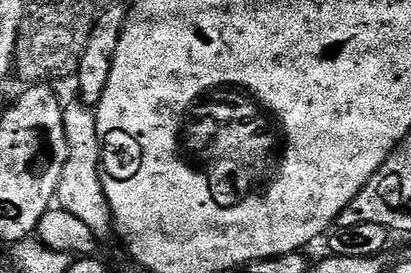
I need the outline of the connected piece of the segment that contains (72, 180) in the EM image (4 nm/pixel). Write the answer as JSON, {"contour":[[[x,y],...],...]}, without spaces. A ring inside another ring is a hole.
{"contour":[[[82,103],[68,104],[63,110],[63,126],[69,143],[69,155],[65,159],[65,171],[61,171],[61,183],[55,196],[58,208],[64,209],[93,231],[98,239],[112,236],[113,222],[109,199],[105,199],[105,187],[101,183],[99,163],[99,136],[95,109]]]}

